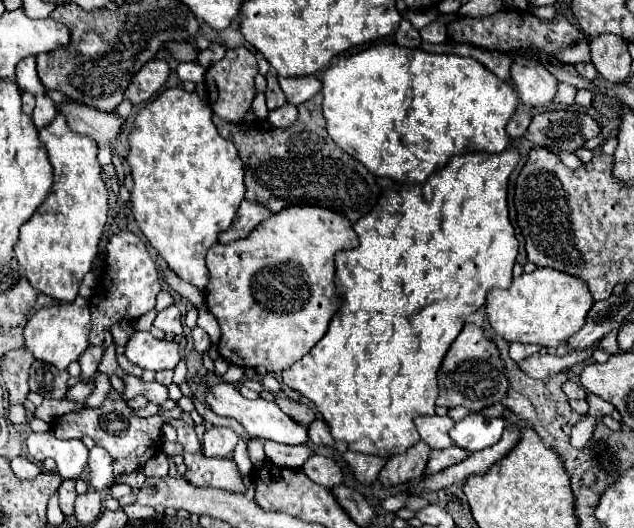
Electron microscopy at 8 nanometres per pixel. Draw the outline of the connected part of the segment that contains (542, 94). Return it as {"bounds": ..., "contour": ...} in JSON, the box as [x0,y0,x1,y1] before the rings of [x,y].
{"bounds":[511,60,557,106],"contour":[[[535,60],[535,62],[513,62],[511,84],[517,88],[521,100],[527,106],[547,106],[557,92],[557,80]]]}

